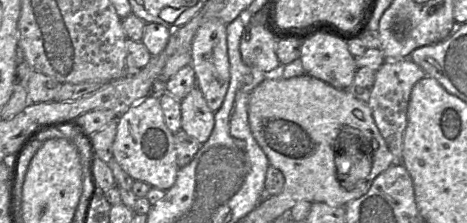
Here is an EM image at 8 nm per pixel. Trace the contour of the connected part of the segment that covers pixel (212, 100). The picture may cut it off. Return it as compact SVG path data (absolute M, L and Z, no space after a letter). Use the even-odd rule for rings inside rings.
M206 21L197 30L190 49L191 65L208 107L216 112L221 107L230 81L226 25L221 21Z

